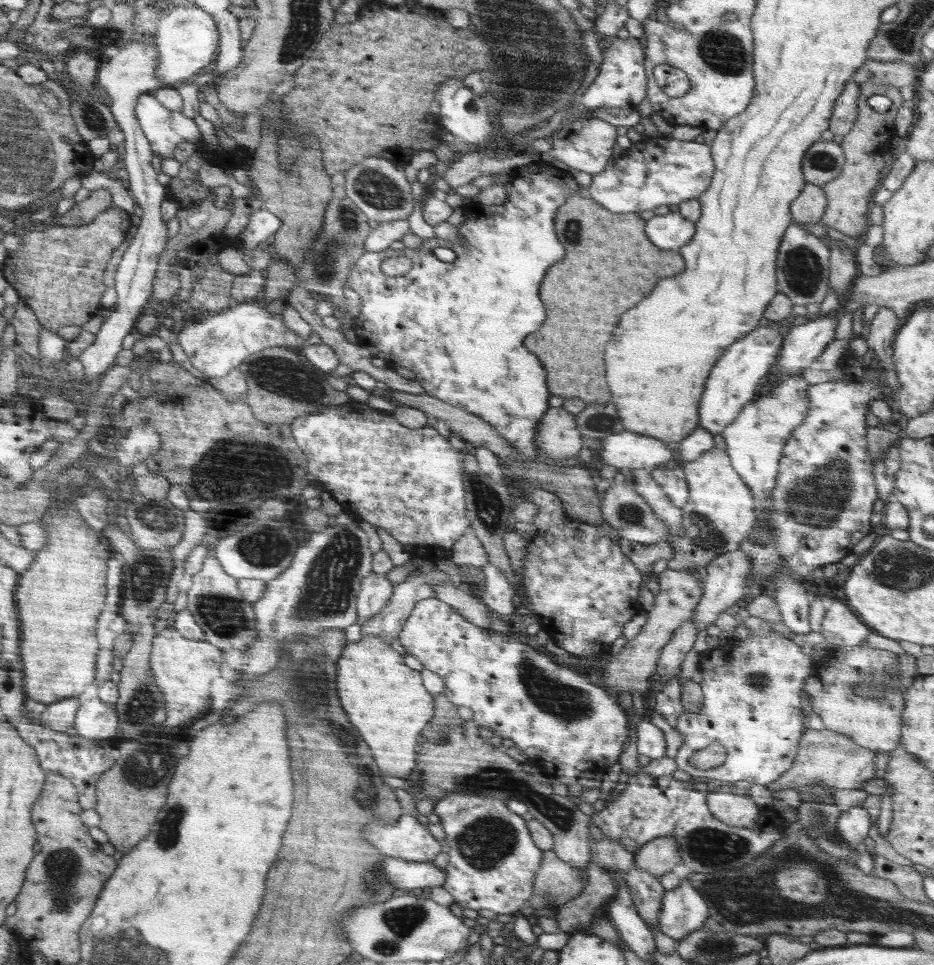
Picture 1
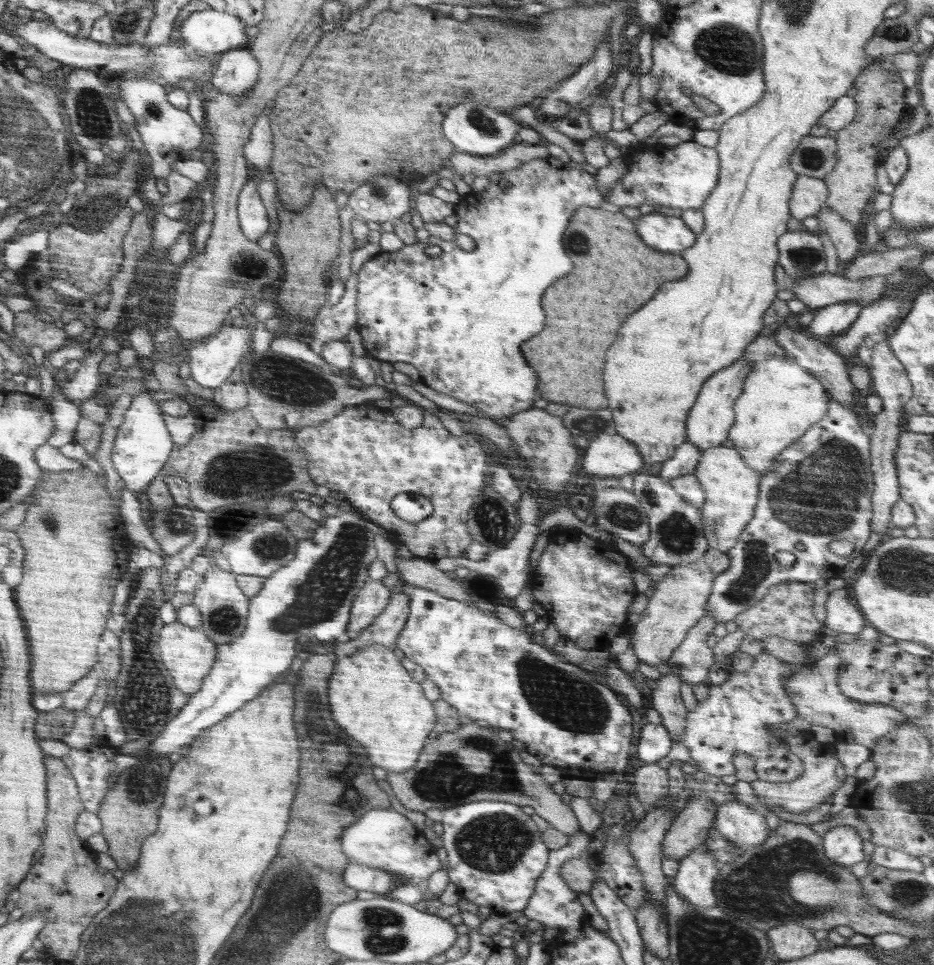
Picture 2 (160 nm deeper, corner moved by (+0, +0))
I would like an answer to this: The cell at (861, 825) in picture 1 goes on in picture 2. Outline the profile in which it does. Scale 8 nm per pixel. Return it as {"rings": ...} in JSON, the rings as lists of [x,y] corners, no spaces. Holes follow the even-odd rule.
{"rings":[[[834,823],[822,837],[825,855],[840,866],[852,866],[862,862],[867,855],[862,851],[862,839],[853,826]]]}

